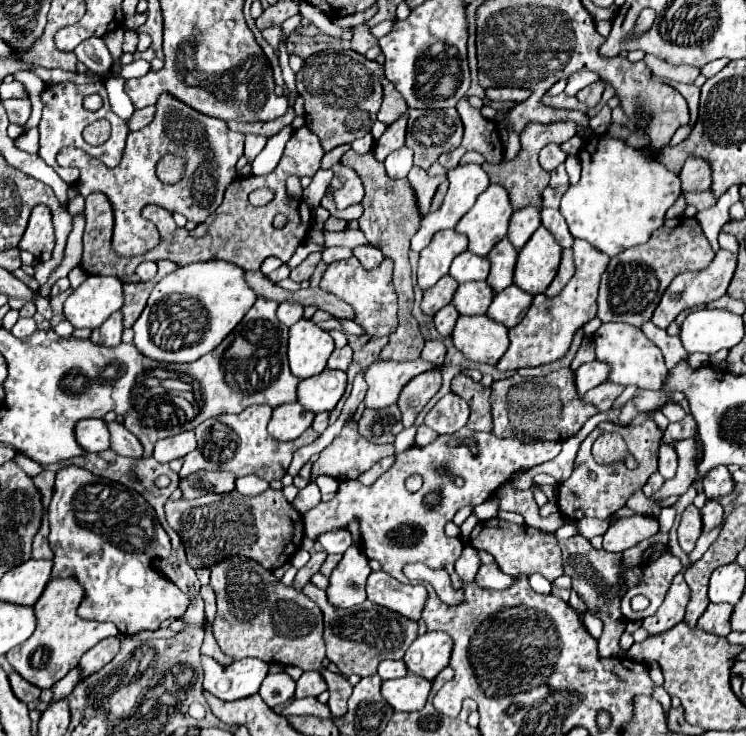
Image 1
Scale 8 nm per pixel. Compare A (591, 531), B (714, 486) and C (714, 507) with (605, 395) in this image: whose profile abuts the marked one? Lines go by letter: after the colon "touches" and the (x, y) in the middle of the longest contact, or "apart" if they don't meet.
A: apart
B: apart
C: apart

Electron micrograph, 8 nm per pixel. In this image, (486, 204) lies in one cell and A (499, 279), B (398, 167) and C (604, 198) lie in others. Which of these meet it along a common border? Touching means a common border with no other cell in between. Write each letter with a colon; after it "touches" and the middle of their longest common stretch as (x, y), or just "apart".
A: touches (495, 245)
B: apart
C: apart

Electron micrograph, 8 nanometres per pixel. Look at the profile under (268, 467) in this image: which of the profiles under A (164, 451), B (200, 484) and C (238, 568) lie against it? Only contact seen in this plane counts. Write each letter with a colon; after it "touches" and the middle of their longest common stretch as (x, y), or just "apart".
A: touches (196, 444)
B: touches (210, 470)
C: apart

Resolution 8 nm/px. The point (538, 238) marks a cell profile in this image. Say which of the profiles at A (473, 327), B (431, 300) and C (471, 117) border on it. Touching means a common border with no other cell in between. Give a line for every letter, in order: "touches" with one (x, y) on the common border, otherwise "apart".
A: apart
B: apart
C: apart

